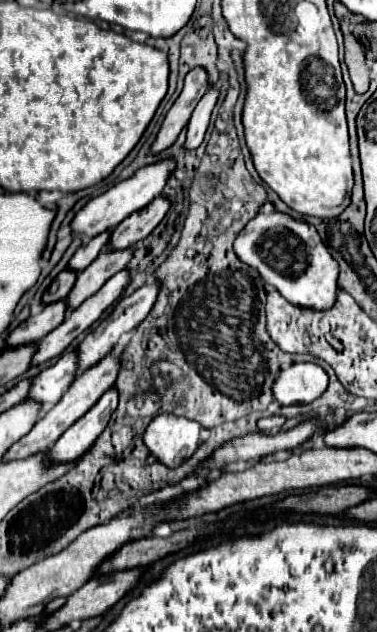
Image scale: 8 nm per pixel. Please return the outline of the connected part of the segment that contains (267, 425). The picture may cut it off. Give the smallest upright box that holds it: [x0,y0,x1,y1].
[257,415,285,433]

